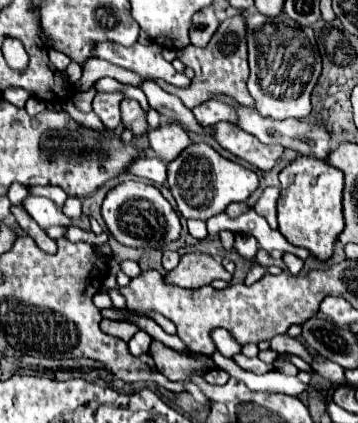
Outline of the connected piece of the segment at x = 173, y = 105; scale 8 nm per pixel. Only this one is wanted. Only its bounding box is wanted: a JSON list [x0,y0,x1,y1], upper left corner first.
[138,79,212,135]

